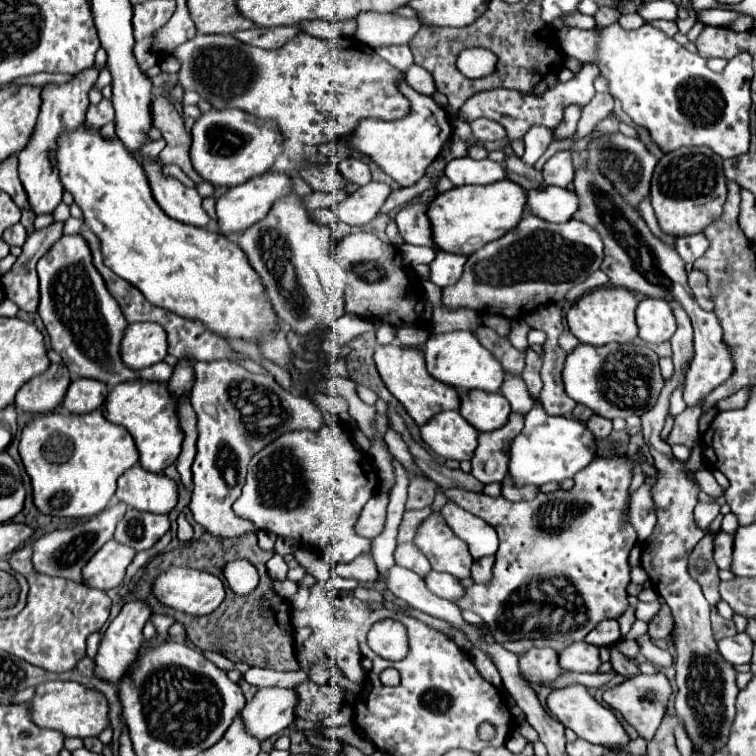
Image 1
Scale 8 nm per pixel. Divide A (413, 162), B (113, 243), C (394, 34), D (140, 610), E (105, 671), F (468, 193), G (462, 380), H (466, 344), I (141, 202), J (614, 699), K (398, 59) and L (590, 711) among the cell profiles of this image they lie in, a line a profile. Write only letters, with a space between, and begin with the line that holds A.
A
B I
C
D E
F
G H
J
K
L

